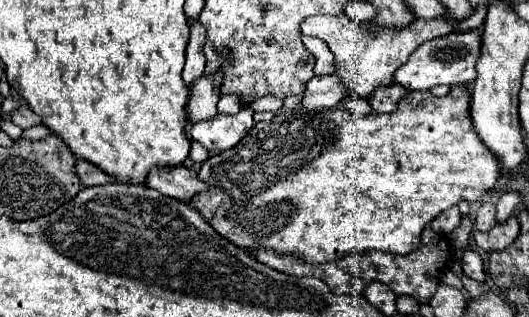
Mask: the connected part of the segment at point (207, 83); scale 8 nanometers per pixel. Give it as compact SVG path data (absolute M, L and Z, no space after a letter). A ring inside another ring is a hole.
M219 74L211 78L199 78L199 82L191 84L191 94L187 102L187 122L195 124L201 120L211 120L217 116L219 102Z

